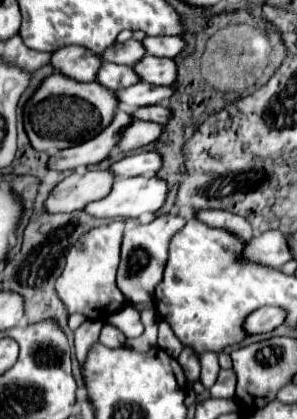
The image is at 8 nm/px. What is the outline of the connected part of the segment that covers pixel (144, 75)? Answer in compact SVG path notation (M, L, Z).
M144 55L136 65L134 73L140 77L144 83L152 85L170 85L174 81L174 61L166 57L154 57L154 55Z

